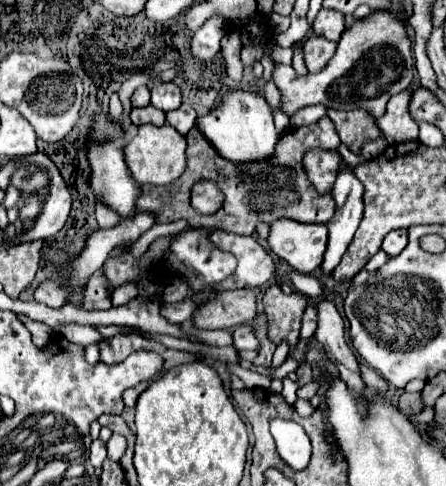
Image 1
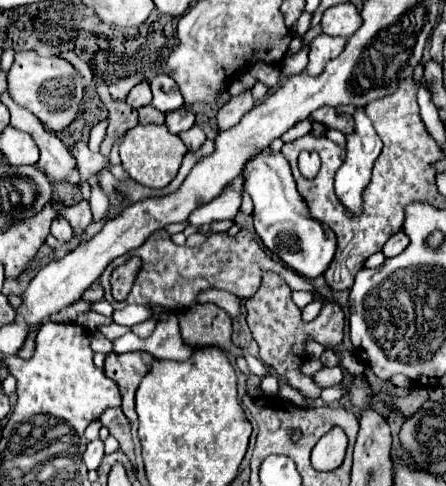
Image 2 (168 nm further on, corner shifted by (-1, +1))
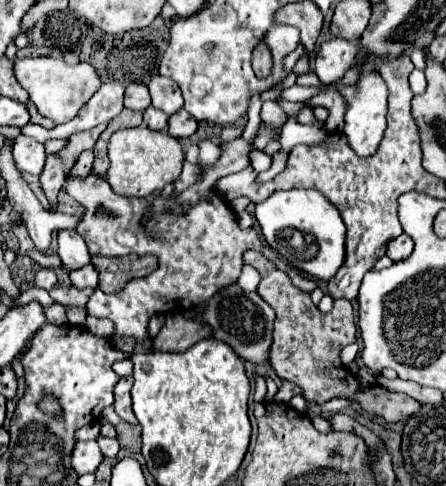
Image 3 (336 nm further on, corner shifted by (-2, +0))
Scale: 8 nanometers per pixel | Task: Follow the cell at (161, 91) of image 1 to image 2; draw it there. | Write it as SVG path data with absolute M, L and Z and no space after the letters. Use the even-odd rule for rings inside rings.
M157 74L151 80L151 92L153 92L151 104L165 114L183 106L183 96L177 88L177 82L167 74Z

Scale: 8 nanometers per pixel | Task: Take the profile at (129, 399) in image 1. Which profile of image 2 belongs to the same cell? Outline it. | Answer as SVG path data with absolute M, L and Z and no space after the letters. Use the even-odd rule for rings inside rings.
M137 350L137 352L127 352L127 354L107 354L105 358L105 374L113 380L117 380L121 388L121 398L123 398L123 412L125 416L133 422L137 420L135 412L135 390L141 382L141 378L149 372L153 364L153 354Z

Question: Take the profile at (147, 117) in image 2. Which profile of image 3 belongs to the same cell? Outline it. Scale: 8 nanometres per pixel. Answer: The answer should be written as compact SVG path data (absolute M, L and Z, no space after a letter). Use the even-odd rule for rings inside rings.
M148 107L148 109L144 111L144 125L150 127L152 131L164 131L166 125L168 125L168 115L162 113L160 109Z

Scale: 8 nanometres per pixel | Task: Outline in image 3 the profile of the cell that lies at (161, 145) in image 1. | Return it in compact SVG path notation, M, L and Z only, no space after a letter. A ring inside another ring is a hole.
M142 125L116 131L108 143L108 159L110 167L106 171L106 181L114 193L124 197L148 197L178 179L182 171L184 151L178 139L172 139L166 131L152 131Z

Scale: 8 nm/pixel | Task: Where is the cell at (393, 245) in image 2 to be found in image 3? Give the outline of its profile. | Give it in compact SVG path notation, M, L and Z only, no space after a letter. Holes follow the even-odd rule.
M402 233L400 237L396 237L396 239L392 239L392 241L388 243L388 253L386 253L386 255L388 255L392 261L402 261L402 259L410 257L412 251L414 251L412 239L410 239L406 233Z

